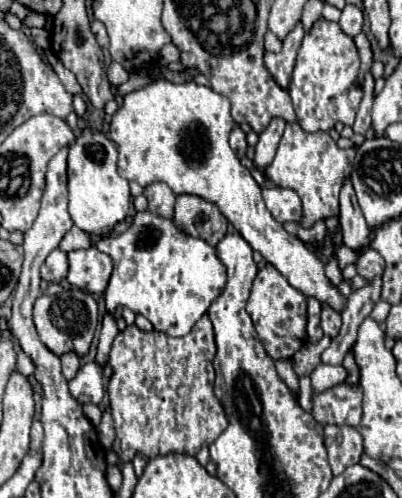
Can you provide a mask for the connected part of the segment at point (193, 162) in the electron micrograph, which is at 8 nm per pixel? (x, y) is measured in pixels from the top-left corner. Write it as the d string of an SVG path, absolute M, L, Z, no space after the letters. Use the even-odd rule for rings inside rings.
M155 81L145 85L139 91L125 95L121 109L113 115L111 121L111 139L117 143L119 149L119 175L125 177L127 181L137 181L141 187L163 181L171 187L175 195L187 193L187 195L197 195L209 203L215 203L219 211L227 217L227 221L237 229L237 233L243 235L243 239L255 251L259 251L269 263L273 263L283 277L287 277L289 285L293 285L305 297L315 297L321 305L329 305L331 309L341 313L345 309L347 299L327 279L321 257L313 249L307 249L307 245L301 239L289 235L283 229L283 225L269 215L261 197L261 187L251 177L249 169L245 169L239 163L237 155L229 147L229 131L235 125L229 109L231 109L229 99L215 93L211 87L197 85L195 81L181 83L181 85L169 81Z

